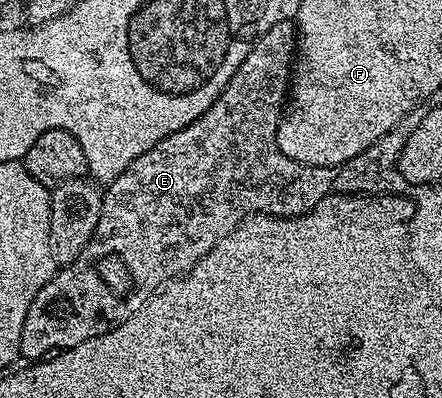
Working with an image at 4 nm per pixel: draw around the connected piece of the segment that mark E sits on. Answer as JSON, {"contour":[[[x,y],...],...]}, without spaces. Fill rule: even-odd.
{"contour":[[[291,20],[274,22],[266,34],[262,34],[252,44],[250,54],[242,58],[236,67],[235,74],[230,82],[218,94],[216,101],[194,122],[190,122],[182,130],[162,138],[151,148],[146,150],[118,178],[107,185],[103,193],[104,201],[98,218],[98,226],[86,242],[88,256],[80,256],[77,260],[67,261],[57,267],[56,272],[38,290],[34,302],[30,302],[30,310],[26,310],[26,322],[22,326],[20,339],[20,356],[28,362],[45,359],[65,348],[78,346],[78,342],[86,342],[98,334],[106,334],[114,326],[130,318],[148,300],[151,292],[157,291],[167,280],[183,277],[197,262],[209,252],[213,246],[238,222],[249,219],[258,212],[269,212],[284,216],[284,208],[280,202],[290,204],[286,206],[286,216],[302,214],[303,208],[310,201],[317,201],[324,197],[335,197],[346,182],[344,174],[361,174],[367,176],[380,169],[389,169],[397,165],[400,152],[407,144],[407,138],[415,130],[416,124],[422,121],[425,114],[423,107],[410,110],[400,121],[378,142],[374,142],[362,154],[350,158],[344,164],[334,168],[312,168],[304,164],[304,176],[310,171],[310,184],[306,185],[306,194],[290,194],[290,196],[268,196],[268,194],[240,194],[240,192],[280,192],[280,156],[276,141],[276,125],[282,119],[282,109],[286,104],[286,97],[290,92],[290,77],[294,72],[294,57],[298,51],[298,28]],[[104,260],[115,261],[120,264],[124,273],[128,273],[137,283],[136,292],[104,292]]]}

